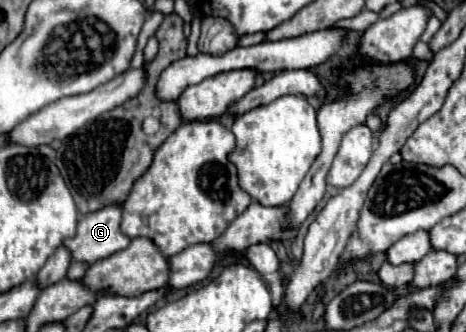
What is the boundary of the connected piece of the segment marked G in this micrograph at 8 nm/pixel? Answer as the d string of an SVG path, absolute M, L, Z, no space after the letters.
M109 204L83 214L77 224L77 234L63 242L73 252L73 260L93 264L127 248L131 238L121 232L121 214L121 204Z

